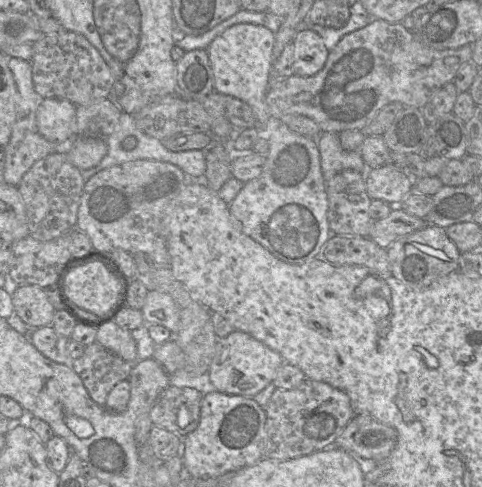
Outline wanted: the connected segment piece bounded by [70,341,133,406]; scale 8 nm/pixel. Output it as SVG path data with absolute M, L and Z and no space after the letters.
M95 341L86 345L82 356L70 365L93 401L104 406L111 389L118 382L128 379L133 363Z

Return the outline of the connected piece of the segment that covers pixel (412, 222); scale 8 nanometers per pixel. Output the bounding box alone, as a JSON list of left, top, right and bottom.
[368,206,426,249]

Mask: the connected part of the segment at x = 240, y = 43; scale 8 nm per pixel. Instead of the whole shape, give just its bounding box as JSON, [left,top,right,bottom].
[207,23,275,131]

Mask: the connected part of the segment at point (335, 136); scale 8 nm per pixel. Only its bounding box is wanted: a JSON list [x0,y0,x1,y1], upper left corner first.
[317,132,366,185]

